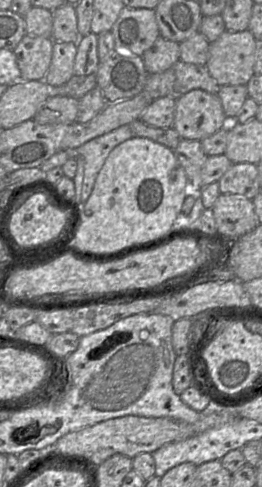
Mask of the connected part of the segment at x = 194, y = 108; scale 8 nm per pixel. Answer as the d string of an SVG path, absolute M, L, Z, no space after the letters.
M194 89L176 100L173 128L181 139L202 141L230 123L218 94Z

